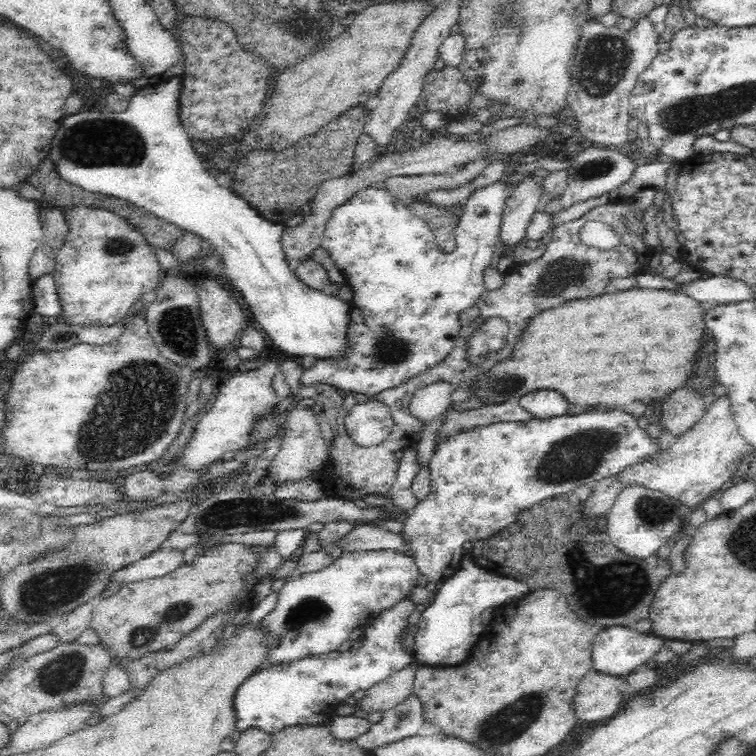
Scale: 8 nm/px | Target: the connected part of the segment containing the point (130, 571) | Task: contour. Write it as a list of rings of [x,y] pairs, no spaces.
[[[164,546],[142,560],[127,564],[114,574],[114,582],[126,584],[150,578],[165,576],[172,569],[183,564],[183,553],[178,549]]]

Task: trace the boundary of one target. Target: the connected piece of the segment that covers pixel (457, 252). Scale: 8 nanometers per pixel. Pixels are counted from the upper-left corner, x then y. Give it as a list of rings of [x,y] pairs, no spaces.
[[[497,180],[496,182],[476,189],[467,199],[463,207],[464,213],[458,218],[456,228],[457,247],[451,253],[444,253],[437,247],[433,233],[429,231],[427,224],[420,218],[414,216],[399,198],[389,193],[382,185],[366,186],[356,190],[344,201],[332,210],[332,214],[328,217],[321,247],[328,251],[332,262],[336,264],[336,268],[342,272],[345,284],[352,288],[354,295],[348,302],[348,324],[344,326],[344,344],[340,346],[340,352],[333,356],[321,357],[316,359],[316,364],[303,372],[304,384],[320,383],[340,388],[342,390],[351,390],[356,394],[365,394],[366,396],[374,396],[379,392],[384,392],[392,388],[398,388],[402,384],[414,380],[419,374],[434,368],[436,364],[440,364],[455,347],[456,342],[460,340],[462,325],[460,325],[460,312],[466,308],[472,308],[477,304],[480,295],[485,291],[485,282],[483,279],[488,265],[496,259],[498,234],[501,226],[501,216],[508,198],[508,182]]]

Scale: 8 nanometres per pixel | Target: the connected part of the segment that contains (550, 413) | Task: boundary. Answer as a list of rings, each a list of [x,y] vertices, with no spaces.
[[[538,391],[534,394],[523,396],[518,400],[518,405],[526,411],[529,418],[548,420],[566,415],[569,404],[564,397],[556,392]]]

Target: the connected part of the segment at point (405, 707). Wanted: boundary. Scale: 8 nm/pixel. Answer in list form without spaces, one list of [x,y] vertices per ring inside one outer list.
[[[412,696],[408,702],[400,703],[384,712],[382,720],[374,723],[369,731],[358,738],[355,743],[363,749],[376,748],[389,741],[400,740],[401,737],[414,736],[423,724],[420,703]]]

